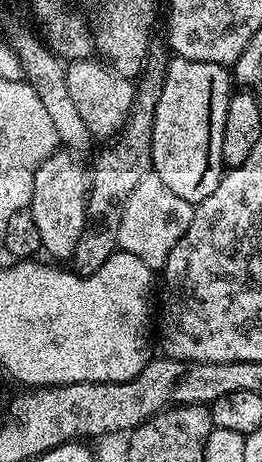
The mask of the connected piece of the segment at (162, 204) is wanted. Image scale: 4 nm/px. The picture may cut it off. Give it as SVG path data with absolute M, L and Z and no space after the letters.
M153 173L145 175L140 185L128 196L124 204L124 217L120 220L120 237L118 246L123 251L132 253L132 257L140 257L144 265L152 269L161 269L166 266L168 253L184 237L184 229L192 225L195 204L184 201L184 197L176 197L164 181Z

